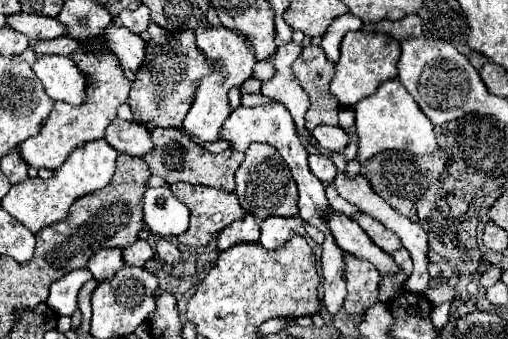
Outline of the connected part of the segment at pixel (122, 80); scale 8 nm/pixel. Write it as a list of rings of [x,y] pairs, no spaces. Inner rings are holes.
[[[108,52],[100,54],[72,54],[74,62],[82,72],[88,76],[88,98],[84,106],[70,106],[66,102],[56,102],[52,108],[50,118],[42,126],[38,136],[32,136],[30,140],[24,140],[20,144],[20,154],[32,168],[50,168],[56,170],[64,164],[64,160],[72,154],[74,148],[82,146],[84,142],[100,140],[106,136],[106,128],[110,126],[110,120],[116,118],[116,110],[120,104],[126,102],[130,92],[130,80],[124,76],[118,60],[110,56]]]

